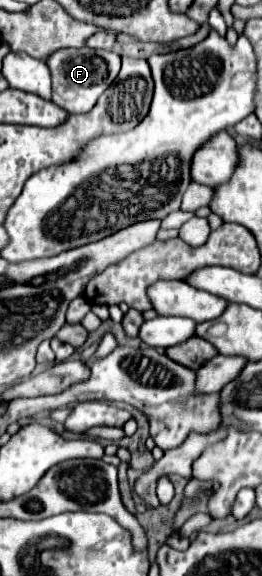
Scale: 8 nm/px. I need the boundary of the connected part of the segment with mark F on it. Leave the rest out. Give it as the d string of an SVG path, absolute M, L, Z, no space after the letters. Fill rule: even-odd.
M69 48L59 50L47 58L47 66L53 78L53 102L67 110L69 114L89 112L97 98L113 84L121 68L121 56L117 52L107 50L91 50L91 48Z

